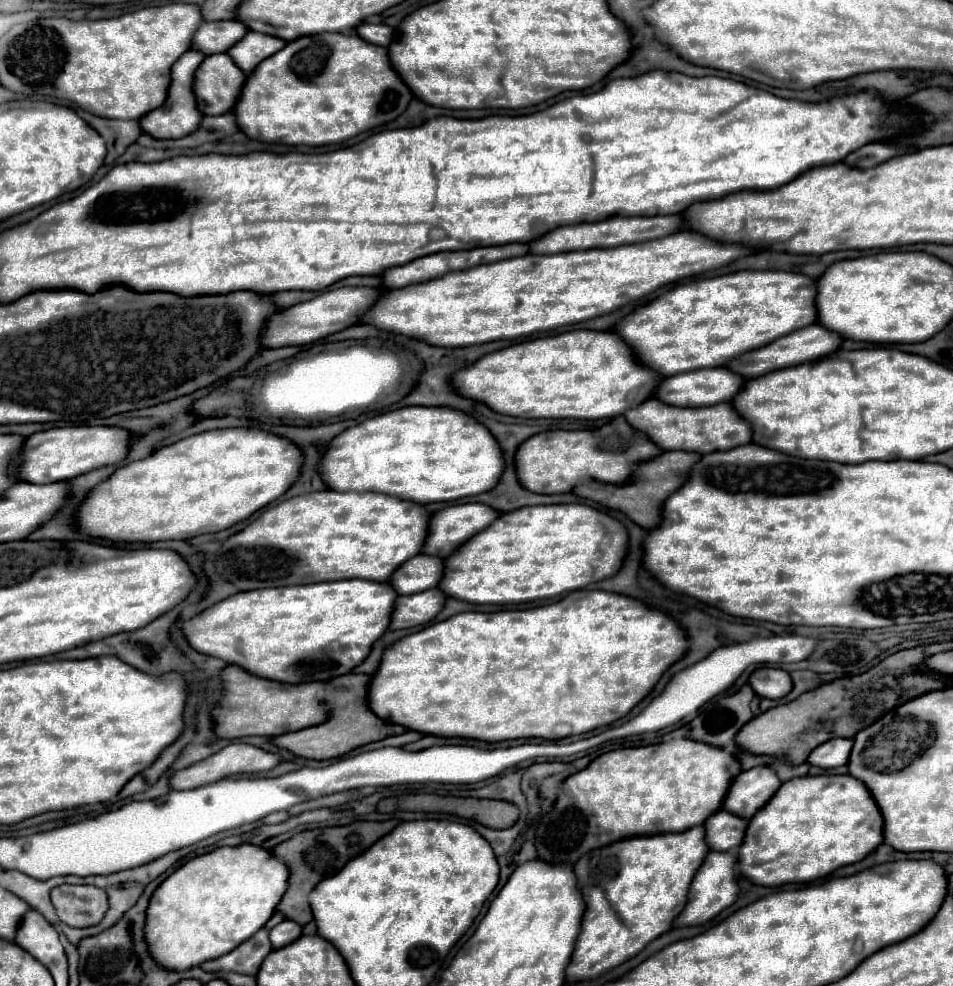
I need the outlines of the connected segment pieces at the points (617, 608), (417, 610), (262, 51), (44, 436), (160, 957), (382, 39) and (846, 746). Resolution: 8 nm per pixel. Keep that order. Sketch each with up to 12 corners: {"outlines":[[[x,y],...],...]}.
{"outlines":[[[604,590],[384,652],[378,718],[484,742],[624,718],[688,652]],[[440,588],[400,596],[390,630],[428,624],[446,604]],[[246,32],[226,54],[250,74],[270,54],[280,38]],[[68,426],[26,440],[16,474],[74,480],[122,462],[120,426]],[[250,844],[188,860],[150,898],[170,970],[228,954],[286,892]],[[360,24],[356,34],[376,46],[388,46],[394,28],[386,24]],[[834,738],[816,746],[806,762],[824,770],[848,762],[852,740]]]}

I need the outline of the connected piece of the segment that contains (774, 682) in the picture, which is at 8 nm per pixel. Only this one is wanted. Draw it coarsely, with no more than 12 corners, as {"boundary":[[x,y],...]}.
{"boundary":[[758,668],[748,682],[756,694],[772,700],[792,690],[782,668]]}

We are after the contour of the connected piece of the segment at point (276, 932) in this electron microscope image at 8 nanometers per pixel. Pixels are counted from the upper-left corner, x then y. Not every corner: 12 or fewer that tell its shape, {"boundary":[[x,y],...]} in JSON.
{"boundary":[[282,920],[270,930],[272,948],[278,950],[302,934],[302,926]]}

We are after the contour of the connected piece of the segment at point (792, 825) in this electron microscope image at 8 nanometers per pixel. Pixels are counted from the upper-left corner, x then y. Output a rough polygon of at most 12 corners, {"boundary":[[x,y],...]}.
{"boundary":[[784,782],[738,870],[760,886],[824,878],[882,842],[866,786]]}

